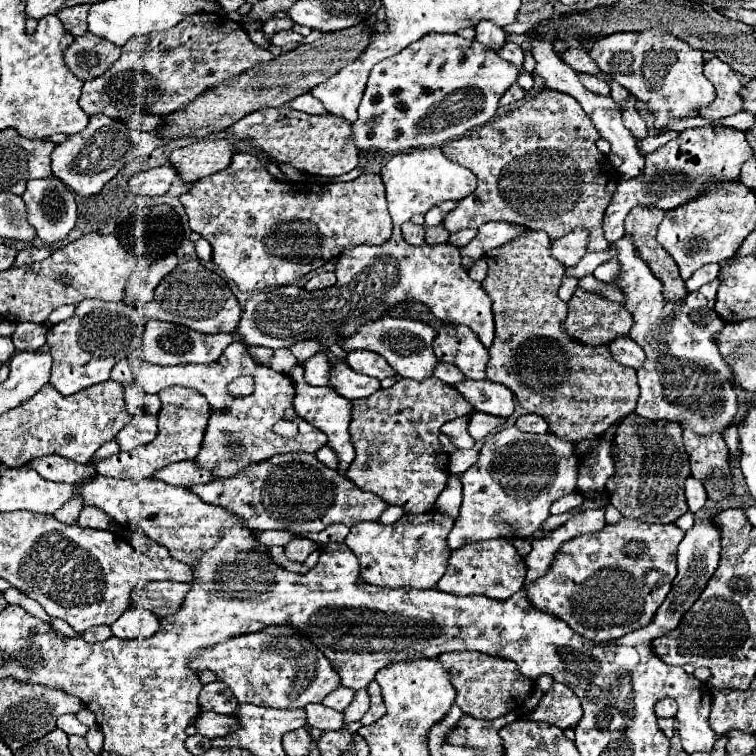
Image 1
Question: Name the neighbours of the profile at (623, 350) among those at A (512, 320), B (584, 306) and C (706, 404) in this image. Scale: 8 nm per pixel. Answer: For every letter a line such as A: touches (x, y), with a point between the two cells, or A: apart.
A: touches (617, 361)
B: touches (617, 337)
C: touches (642, 348)

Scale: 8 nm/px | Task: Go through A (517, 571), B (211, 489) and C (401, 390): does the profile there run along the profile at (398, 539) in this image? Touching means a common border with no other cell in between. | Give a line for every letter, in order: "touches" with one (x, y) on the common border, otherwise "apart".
A: touches (445, 570)
B: touches (363, 521)
C: touches (419, 513)

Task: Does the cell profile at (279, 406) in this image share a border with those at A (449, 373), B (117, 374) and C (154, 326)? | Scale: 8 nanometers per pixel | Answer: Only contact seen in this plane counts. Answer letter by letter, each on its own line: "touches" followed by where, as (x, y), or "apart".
A: apart
B: touches (130, 369)
C: touches (184, 363)

